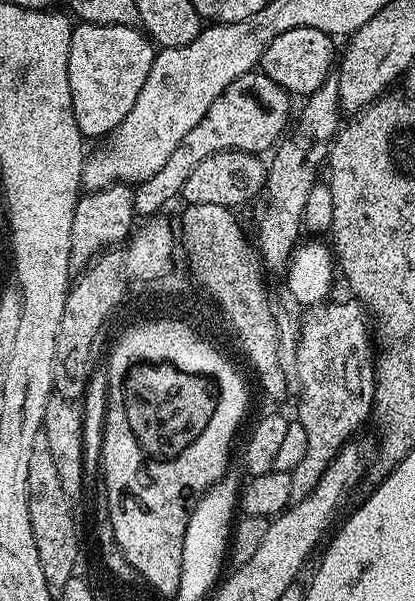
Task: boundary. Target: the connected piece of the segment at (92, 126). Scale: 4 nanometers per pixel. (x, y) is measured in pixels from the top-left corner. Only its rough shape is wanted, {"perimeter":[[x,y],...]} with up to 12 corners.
{"perimeter":[[82,22],[68,82],[83,137],[128,118],[155,45],[138,26]]}

